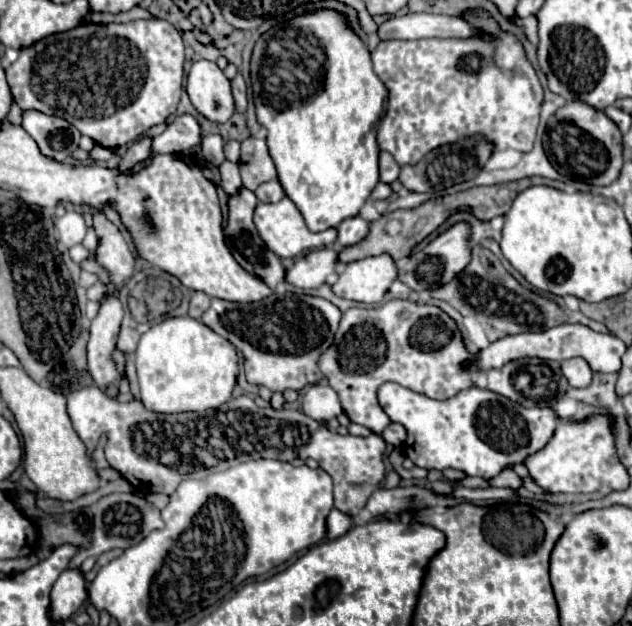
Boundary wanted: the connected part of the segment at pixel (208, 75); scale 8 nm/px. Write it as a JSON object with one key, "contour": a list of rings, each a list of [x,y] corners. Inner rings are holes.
{"contour":[[[199,60],[191,66],[187,94],[191,104],[209,120],[227,122],[235,112],[231,82],[215,62]]]}

